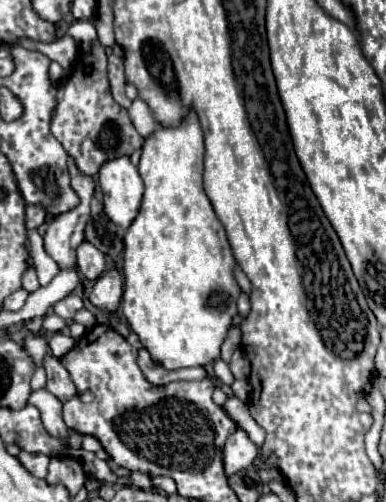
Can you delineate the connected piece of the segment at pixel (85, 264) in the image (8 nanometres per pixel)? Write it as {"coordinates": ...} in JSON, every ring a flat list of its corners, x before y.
{"coordinates":[[82,242,78,246,78,270,84,274,88,280,96,280,106,268,106,258,104,254,92,246,90,242]]}

